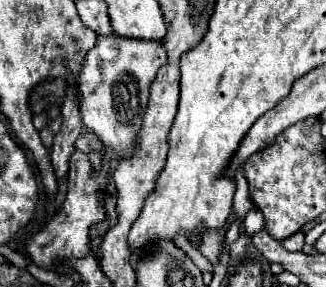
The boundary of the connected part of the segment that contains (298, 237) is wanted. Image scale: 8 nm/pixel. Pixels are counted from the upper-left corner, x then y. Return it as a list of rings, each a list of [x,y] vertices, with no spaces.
[[[295,232],[291,238],[283,240],[281,244],[283,244],[287,250],[291,250],[291,252],[299,252],[299,250],[303,250],[303,246],[305,246],[305,234],[303,234],[303,232]]]

